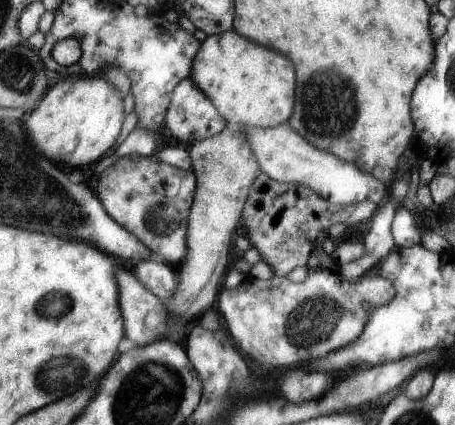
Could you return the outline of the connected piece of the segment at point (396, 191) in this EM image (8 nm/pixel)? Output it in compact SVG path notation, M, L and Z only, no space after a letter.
M404 173L396 176L391 183L388 201L381 203L378 211L371 217L370 231L364 237L365 254L359 260L340 265L340 272L350 281L361 278L370 273L396 245L391 232L391 223L395 211L401 205L409 181L404 180Z

